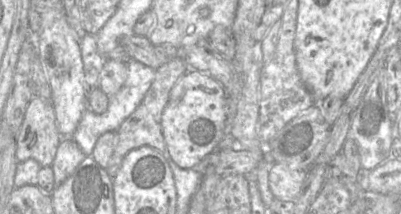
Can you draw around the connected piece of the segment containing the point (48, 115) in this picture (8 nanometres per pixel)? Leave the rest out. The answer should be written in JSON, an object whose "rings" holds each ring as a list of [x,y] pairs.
{"rings":[[[34,96],[16,135],[17,160],[35,159],[42,167],[50,166],[62,139],[51,100]]]}

